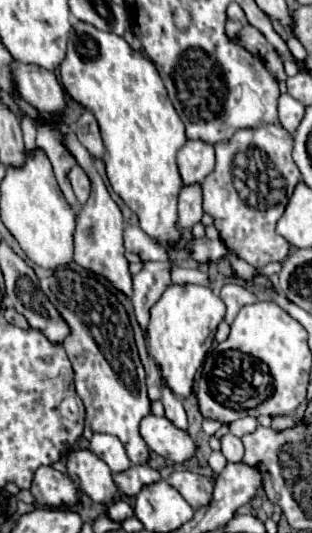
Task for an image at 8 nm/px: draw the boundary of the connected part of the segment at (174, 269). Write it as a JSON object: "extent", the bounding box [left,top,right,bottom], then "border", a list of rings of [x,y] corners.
{"extent":[170,263,208,285],"border":[[[172,263],[170,267],[170,277],[174,285],[184,285],[184,283],[198,283],[198,285],[208,285],[208,275],[200,269],[182,269]]]}

